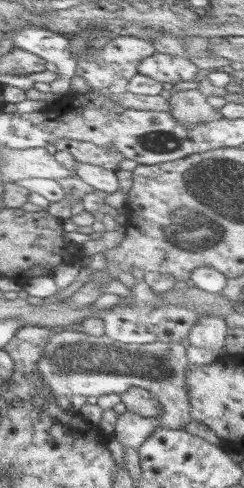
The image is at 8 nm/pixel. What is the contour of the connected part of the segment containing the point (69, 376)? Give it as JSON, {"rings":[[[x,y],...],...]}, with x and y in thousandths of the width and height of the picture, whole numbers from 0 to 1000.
{"rings":[[[258,672],[225,680],[193,705],[176,709],[176,725],[152,738],[152,760],[209,795],[217,811],[422,811],[488,809],[529,793],[570,793],[615,803],[660,828],[652,850],[582,855],[512,842],[480,850],[480,865],[459,893],[496,916],[561,922],[578,902],[627,889],[635,877],[746,879],[775,869],[783,830],[758,797],[758,750],[770,746],[758,715],[725,701],[623,701],[611,705],[541,707],[484,703],[414,689],[357,689]]]}

